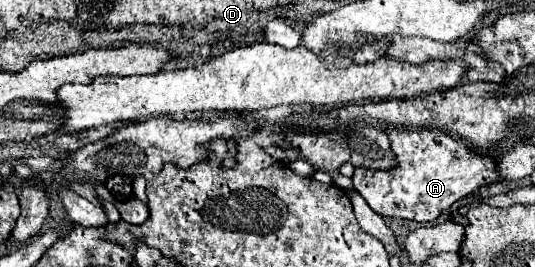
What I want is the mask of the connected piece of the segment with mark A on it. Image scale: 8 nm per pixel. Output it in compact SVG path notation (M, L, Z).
M390 127L386 133L390 137L392 151L397 156L396 167L390 171L372 171L360 167L352 177L354 189L378 215L430 223L452 203L474 193L480 185L498 181L496 161L492 157L480 155L464 141L458 141L442 131Z

